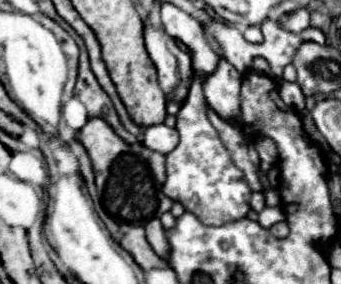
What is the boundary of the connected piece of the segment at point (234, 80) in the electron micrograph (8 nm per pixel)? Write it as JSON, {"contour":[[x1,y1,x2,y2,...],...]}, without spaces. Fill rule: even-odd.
{"contour":[[219,58,219,68,215,68,211,76,205,74,203,92,207,104,225,120,235,120,239,116,241,80,243,74,237,72,237,68,225,58]]}

